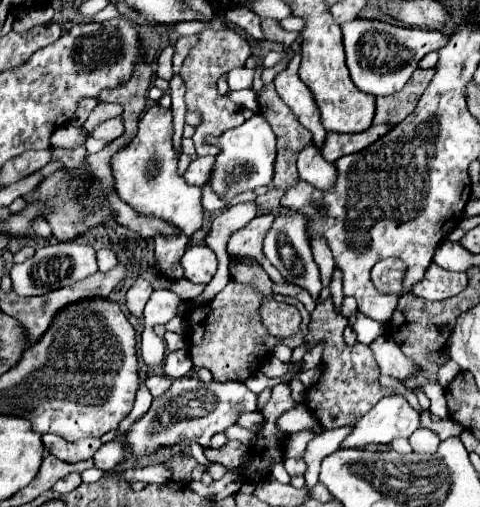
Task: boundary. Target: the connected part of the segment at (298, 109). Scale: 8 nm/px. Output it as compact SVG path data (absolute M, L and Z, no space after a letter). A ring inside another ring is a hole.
M294 55L288 61L286 69L282 69L274 77L274 87L276 87L278 95L282 97L282 101L292 109L296 119L308 131L312 131L314 145L320 145L320 141L324 141L324 137L326 137L326 129L322 127L320 111L312 99L310 89L298 77L298 65L300 65L300 55Z

